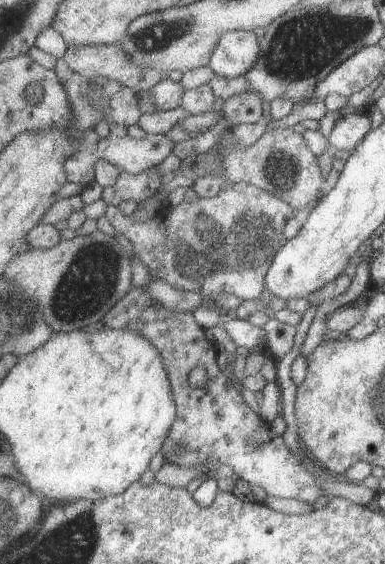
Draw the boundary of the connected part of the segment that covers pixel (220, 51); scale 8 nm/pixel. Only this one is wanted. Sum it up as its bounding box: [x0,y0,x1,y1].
[211,30,260,78]

